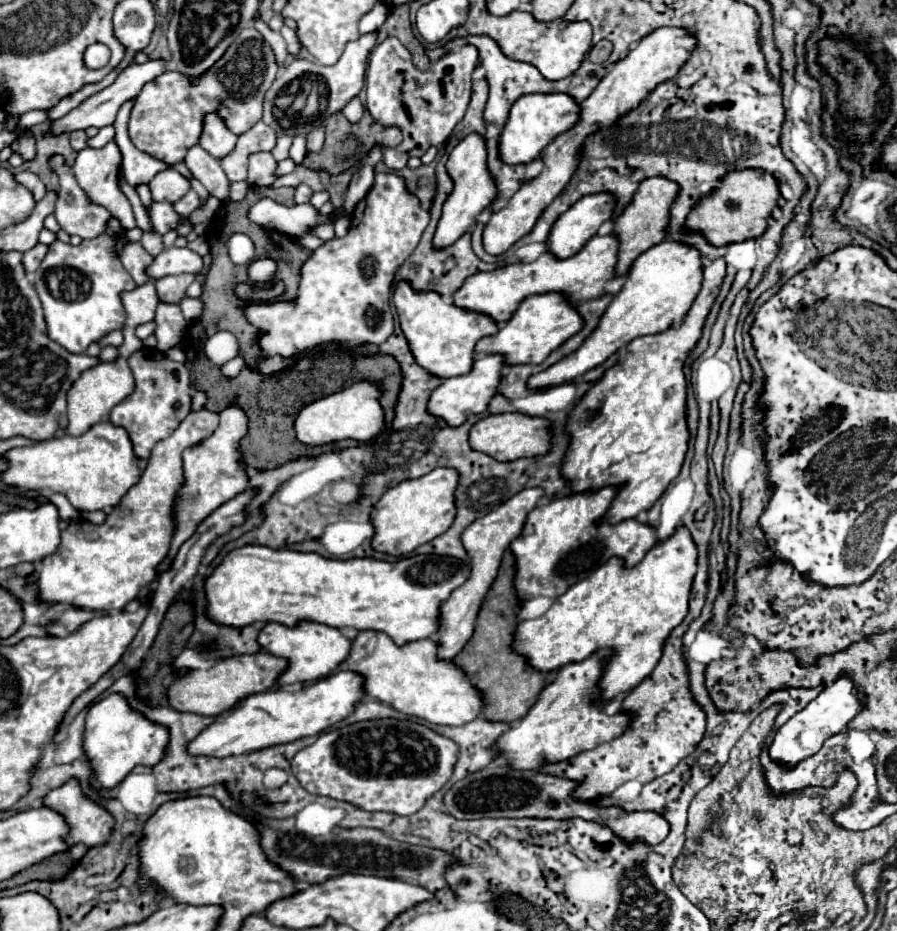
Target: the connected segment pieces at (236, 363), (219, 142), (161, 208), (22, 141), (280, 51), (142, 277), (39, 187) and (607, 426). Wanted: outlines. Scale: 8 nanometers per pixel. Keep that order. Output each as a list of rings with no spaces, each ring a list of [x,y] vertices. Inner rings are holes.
[[[234,357],[232,361],[224,363],[220,369],[225,377],[234,378],[242,371],[242,367],[244,367],[244,361],[240,361],[240,357]]]
[[[206,113],[202,119],[202,135],[200,145],[208,149],[216,159],[228,155],[236,145],[236,135],[228,131],[224,119],[218,113]]]
[[[152,201],[148,207],[148,215],[160,235],[178,227],[180,215],[172,209],[172,203],[168,203],[168,201]]]
[[[30,129],[20,131],[20,137],[10,147],[12,147],[12,153],[18,153],[24,161],[32,161],[36,157],[36,145]]]
[[[256,13],[256,17],[254,17],[254,27],[264,35],[264,39],[270,43],[270,47],[274,47],[276,59],[278,59],[278,63],[280,63],[280,67],[282,67],[282,63],[284,63],[284,59],[286,59],[286,55],[288,55],[288,49],[284,49],[284,39],[282,39],[282,35],[280,35],[278,31],[272,31],[272,29],[268,27],[268,23],[264,23],[264,21],[260,19],[260,13]]]
[[[132,241],[124,243],[124,247],[120,249],[120,261],[138,285],[148,281],[148,275],[144,273],[144,269],[152,263],[152,255],[148,255],[140,243],[132,243]]]
[[[21,172],[15,175],[15,180],[27,187],[32,193],[36,193],[36,199],[40,201],[46,195],[46,189],[44,189],[44,183],[34,176],[36,175],[31,172]]]
[[[724,259],[712,261],[704,269],[702,289],[696,295],[690,311],[686,313],[680,327],[670,327],[656,335],[646,335],[634,339],[626,347],[626,357],[618,361],[614,367],[606,369],[606,373],[586,391],[586,395],[574,405],[574,411],[568,415],[568,435],[570,445],[566,449],[560,475],[568,481],[570,493],[586,493],[600,491],[602,487],[614,485],[618,487],[616,497],[604,515],[604,523],[620,523],[626,519],[634,519],[640,511],[648,511],[666,491],[666,487],[678,477],[680,467],[684,463],[684,455],[688,449],[688,427],[686,427],[686,377],[684,377],[684,361],[688,353],[694,349],[700,339],[704,319],[720,291],[722,279],[726,273]]]

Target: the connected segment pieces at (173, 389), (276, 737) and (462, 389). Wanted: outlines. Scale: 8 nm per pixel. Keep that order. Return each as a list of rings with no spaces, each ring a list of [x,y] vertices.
[[[140,349],[128,359],[128,367],[134,373],[134,393],[130,393],[124,401],[120,401],[110,411],[110,423],[128,431],[136,457],[148,459],[152,447],[170,437],[180,421],[190,413],[192,401],[192,383],[188,369],[182,363],[170,361],[164,353],[156,349]]]
[[[348,671],[328,675],[298,691],[270,689],[270,691],[254,693],[238,701],[230,711],[222,713],[220,717],[216,717],[212,725],[200,731],[186,745],[186,753],[192,757],[202,757],[202,755],[228,757],[242,753],[248,755],[274,745],[292,743],[308,735],[318,735],[320,731],[348,717],[360,699],[362,699],[362,677]]]
[[[476,357],[468,375],[452,377],[448,381],[442,381],[442,385],[432,391],[432,395],[428,399],[428,405],[426,405],[428,415],[442,419],[450,427],[458,427],[470,415],[484,413],[490,399],[496,395],[496,385],[500,383],[502,367],[504,365],[500,365],[500,357]]]

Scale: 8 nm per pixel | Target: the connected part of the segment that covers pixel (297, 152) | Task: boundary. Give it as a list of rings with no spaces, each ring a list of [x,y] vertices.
[[[298,135],[290,147],[290,159],[294,161],[294,165],[300,165],[304,155],[306,155],[306,139],[302,135]]]

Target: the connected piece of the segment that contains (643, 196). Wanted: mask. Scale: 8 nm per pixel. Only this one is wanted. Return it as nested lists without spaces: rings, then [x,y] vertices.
[[[650,177],[638,185],[630,205],[624,209],[624,213],[618,219],[614,219],[614,235],[618,239],[616,277],[626,275],[630,265],[636,261],[636,257],[640,257],[644,251],[664,241],[668,227],[668,209],[676,199],[676,193],[678,193],[678,185],[664,177]]]

